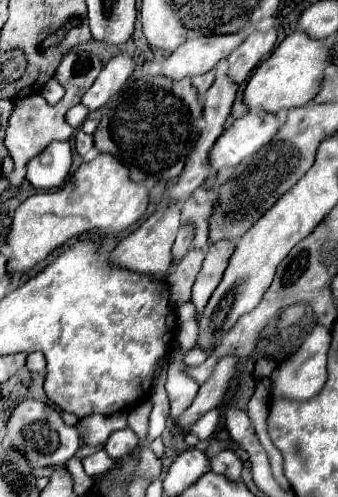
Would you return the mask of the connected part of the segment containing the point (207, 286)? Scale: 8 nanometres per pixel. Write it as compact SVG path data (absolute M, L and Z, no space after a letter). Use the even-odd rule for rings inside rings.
M216 243L216 247L208 249L202 271L198 273L198 279L192 287L192 303L196 305L196 313L204 311L210 295L222 281L232 251L234 251L234 243Z

